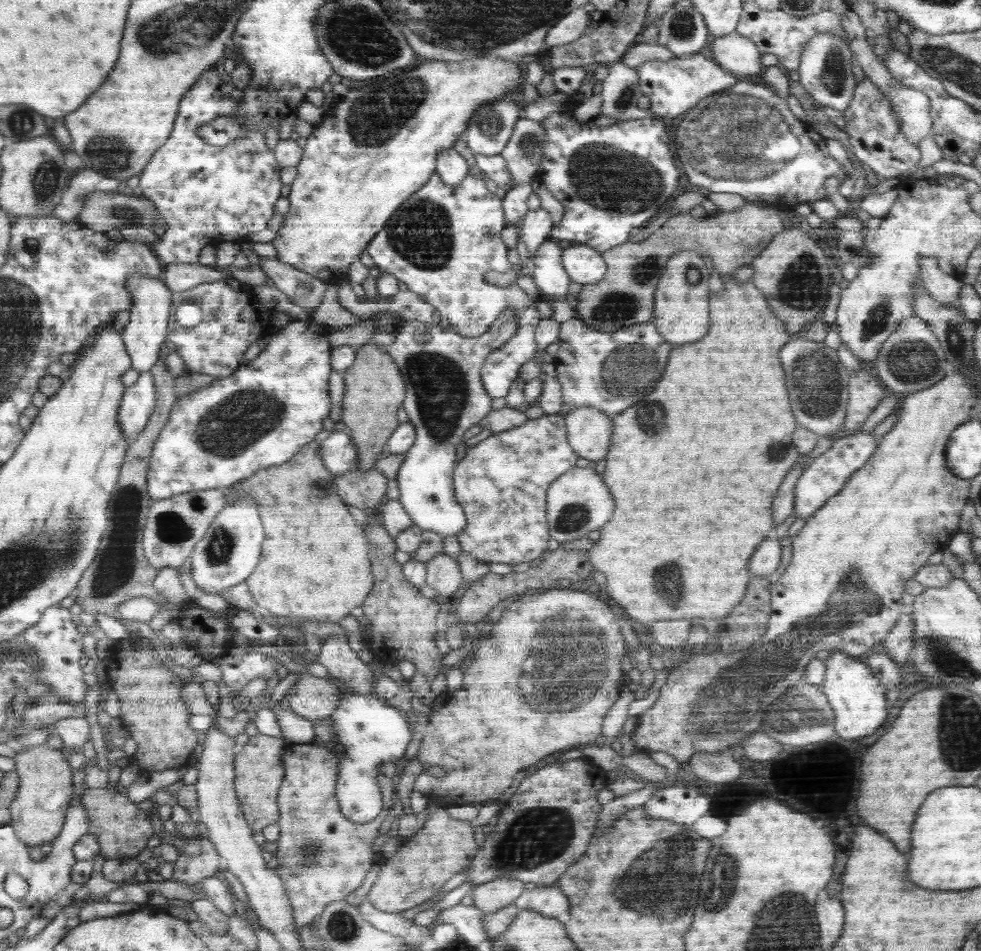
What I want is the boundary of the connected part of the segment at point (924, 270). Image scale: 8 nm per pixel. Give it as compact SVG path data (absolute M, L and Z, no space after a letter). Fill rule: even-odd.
M934 258L920 260L920 286L930 292L930 296L943 304L957 305L958 291L964 282L944 273L938 268Z

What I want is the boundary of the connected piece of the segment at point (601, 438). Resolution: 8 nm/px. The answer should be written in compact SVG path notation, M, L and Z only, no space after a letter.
M594 407L565 410L567 440L586 460L604 461L610 448L612 417Z

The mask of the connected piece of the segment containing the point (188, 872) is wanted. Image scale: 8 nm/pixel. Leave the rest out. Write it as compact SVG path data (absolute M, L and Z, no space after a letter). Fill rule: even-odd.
M209 836L191 837L188 840L178 840L178 848L182 850L180 856L174 860L175 880L189 885L199 886L211 876L219 874L221 854L218 852L216 843Z

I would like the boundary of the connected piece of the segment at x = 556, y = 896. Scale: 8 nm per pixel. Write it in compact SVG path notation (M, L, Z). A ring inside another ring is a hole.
M557 883L548 886L538 885L531 891L524 890L513 904L520 910L533 910L544 916L556 918L560 922L568 920L568 910L571 908L569 898L564 896Z

